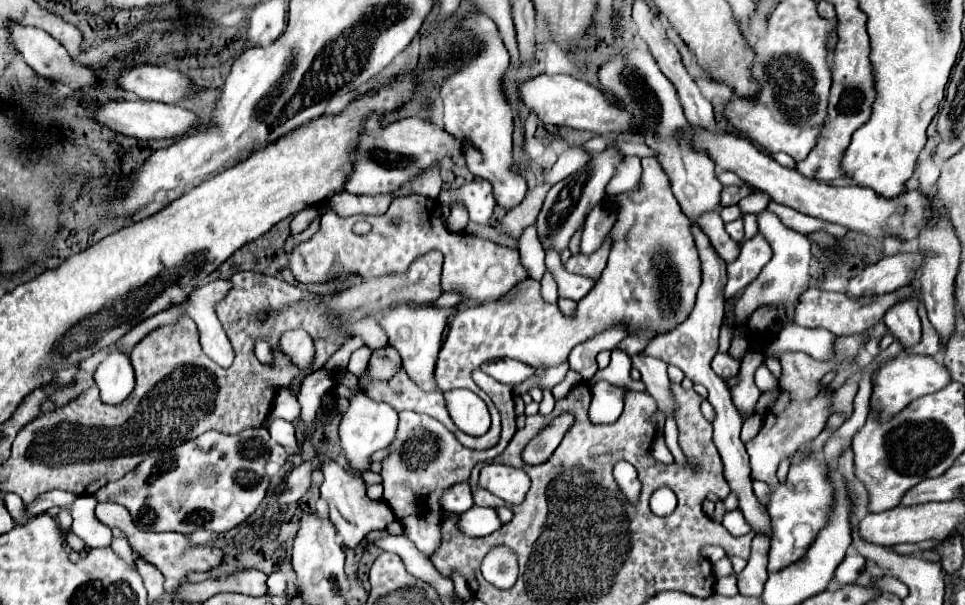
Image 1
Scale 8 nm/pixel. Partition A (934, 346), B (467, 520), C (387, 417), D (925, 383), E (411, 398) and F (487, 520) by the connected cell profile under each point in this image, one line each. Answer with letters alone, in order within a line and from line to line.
A
B F
C
D
E

